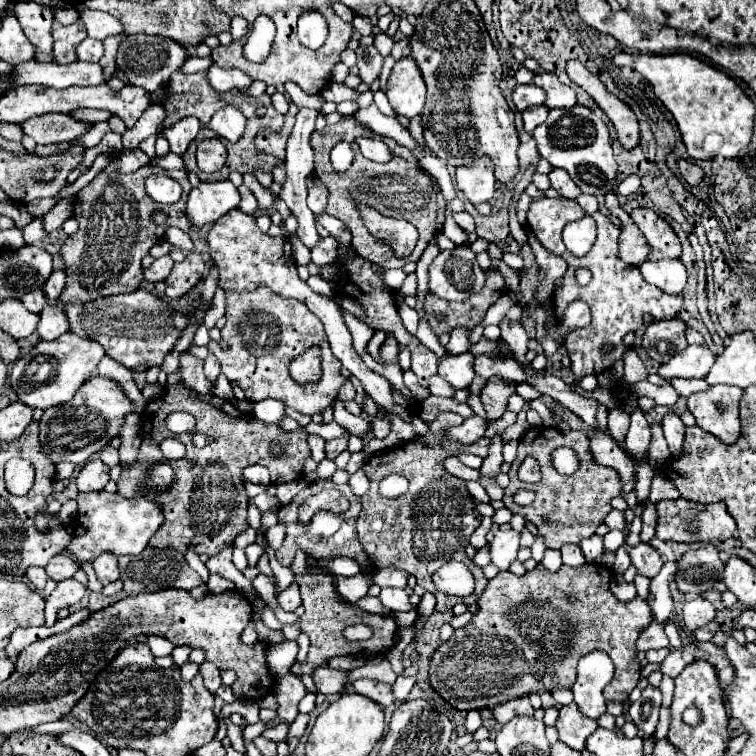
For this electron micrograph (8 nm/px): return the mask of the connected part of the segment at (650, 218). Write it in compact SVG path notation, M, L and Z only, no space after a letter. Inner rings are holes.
M637 208L631 212L633 222L643 232L651 252L645 260L663 260L663 258L679 258L681 256L681 242L673 228L653 210Z

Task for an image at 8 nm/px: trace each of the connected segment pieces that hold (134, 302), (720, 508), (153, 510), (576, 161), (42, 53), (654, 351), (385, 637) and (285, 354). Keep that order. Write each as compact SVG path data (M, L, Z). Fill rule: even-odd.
M139 288L137 292L129 294L117 294L111 298L101 298L93 300L89 304L67 304L65 314L69 318L71 330L77 336L85 336L91 340L97 340L103 348L105 354L131 372L147 372L149 368L161 368L165 362L167 352L175 348L175 342L181 338L183 330L191 324L193 316L197 310L205 308L209 310L213 302L203 304L201 298L195 298L187 312L173 310L167 302L163 302L159 296Z
M683 498L679 500L663 500L657 504L657 532L661 532L661 540L673 542L723 542L737 534L737 526L729 516L723 504L693 504Z
M105 490L89 494L81 492L77 496L77 504L79 508L73 520L77 520L77 526L85 528L85 534L75 536L65 548L71 556L77 558L77 562L93 562L103 552L111 552L115 556L141 554L147 548L149 538L165 522L163 506L143 494L137 494L133 498L123 498L119 494L109 494Z
M575 106L569 112L555 108L533 132L539 154L555 168L563 168L583 194L607 194L615 188L617 162L611 150L611 138L605 122L585 106Z
M17 2L15 14L21 20L23 32L35 46L35 60L53 62L53 40L51 40L51 8L33 2Z
M677 318L655 320L645 328L641 346L649 358L663 364L671 356L675 356L675 352L681 352L687 348L685 328L687 328L687 324L683 320L677 320Z
M307 568L303 574L295 574L295 580L301 588L301 596L303 596L303 608L305 614L301 616L301 630L311 638L311 648L309 654L303 662L293 662L291 672L297 676L303 674L311 674L315 672L317 666L323 666L327 660L335 658L335 656L345 656L345 654L359 654L363 650L371 650L371 652L379 652L379 648L385 648L385 644L389 644L389 634L393 632L395 620L391 616L379 616L379 614L369 614L365 610L361 610L359 606L353 606L351 602L343 600L337 594L337 586L335 586L335 576L327 570L319 570L319 568ZM349 624L367 624L373 630L373 636L367 642L351 642L343 636L343 630Z
M255 288L251 292L227 290L227 324L221 330L221 342L209 344L209 352L219 360L221 372L229 382L241 386L249 402L267 398L281 400L301 414L321 414L335 398L345 378L339 374L341 362L333 356L321 320L299 300L283 298L269 288ZM317 346L321 350L321 380L317 384L299 386L289 374L289 364L305 350Z

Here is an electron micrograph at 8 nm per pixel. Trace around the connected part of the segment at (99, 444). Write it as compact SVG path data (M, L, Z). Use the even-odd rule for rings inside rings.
M93 376L79 386L69 404L47 408L43 412L43 418L39 422L41 450L53 464L71 462L83 466L89 456L97 454L117 436L125 412L135 412L135 408L133 404L129 404L129 400L125 400L125 396L121 396L121 388L117 388L113 380Z

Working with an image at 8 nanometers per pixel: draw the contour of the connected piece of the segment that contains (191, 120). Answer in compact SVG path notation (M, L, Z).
M187 116L185 120L179 120L177 124L173 124L173 128L161 130L169 144L171 144L171 152L175 154L185 154L185 150L189 148L189 144L197 138L201 128L201 122L195 116Z

